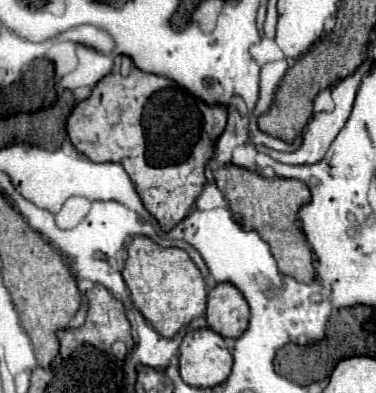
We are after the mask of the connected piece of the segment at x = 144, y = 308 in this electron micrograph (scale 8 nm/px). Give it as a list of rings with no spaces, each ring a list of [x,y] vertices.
[[[136,236],[128,246],[122,278],[134,306],[164,338],[176,336],[194,318],[206,312],[206,284],[190,256],[180,248],[162,248],[146,236]]]

